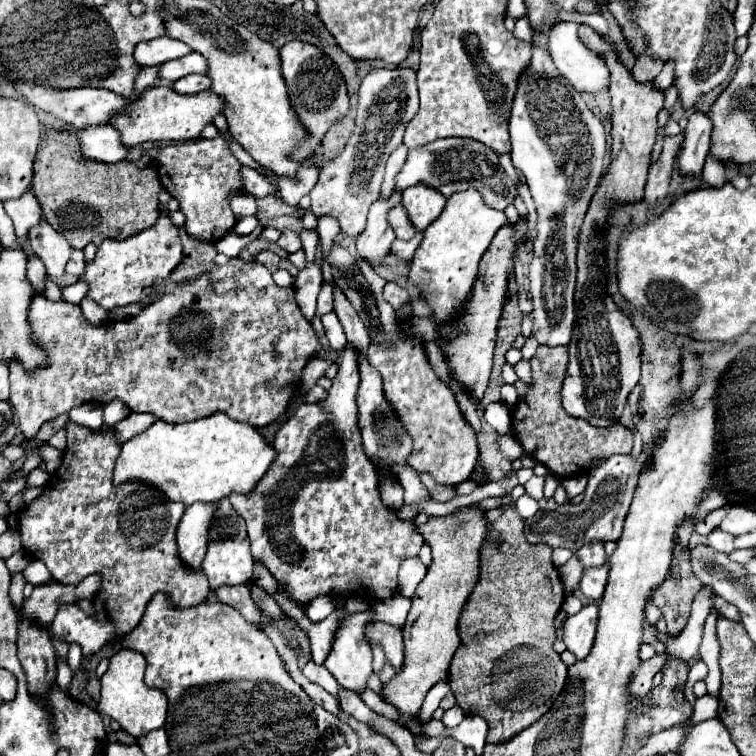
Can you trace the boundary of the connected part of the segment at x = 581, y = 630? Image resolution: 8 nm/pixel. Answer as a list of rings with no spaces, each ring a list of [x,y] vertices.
[[[591,602],[581,608],[575,616],[569,616],[563,626],[563,640],[567,650],[573,652],[579,660],[583,660],[593,644],[595,638],[595,624],[597,624],[597,604]]]

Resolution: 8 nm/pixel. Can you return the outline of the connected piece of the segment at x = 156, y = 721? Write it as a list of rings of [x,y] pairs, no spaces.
[[[119,650],[109,660],[109,670],[101,676],[101,698],[97,702],[97,710],[111,716],[121,724],[121,728],[133,738],[145,736],[151,730],[163,728],[167,714],[167,700],[163,692],[155,688],[147,688],[143,682],[145,660],[135,650]]]

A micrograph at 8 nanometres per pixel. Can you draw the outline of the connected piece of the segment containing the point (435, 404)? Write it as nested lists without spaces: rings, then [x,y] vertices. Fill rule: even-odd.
[[[401,338],[399,344],[389,348],[371,344],[369,362],[383,376],[385,396],[413,438],[413,454],[407,460],[409,466],[417,472],[431,472],[441,484],[459,484],[471,476],[477,462],[475,430],[461,414],[455,396],[431,370],[421,344],[421,340],[413,338]]]

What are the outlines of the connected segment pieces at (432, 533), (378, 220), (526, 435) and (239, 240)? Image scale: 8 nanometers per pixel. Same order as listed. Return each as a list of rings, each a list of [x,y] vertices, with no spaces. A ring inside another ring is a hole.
[[[465,506],[455,510],[453,514],[431,518],[427,524],[417,528],[419,534],[433,550],[433,564],[427,570],[427,576],[419,584],[413,606],[409,610],[407,622],[403,626],[403,642],[405,642],[405,664],[403,672],[395,674],[395,678],[383,686],[383,698],[391,702],[403,714],[401,724],[413,732],[413,718],[417,716],[425,694],[429,688],[447,678],[449,662],[459,648],[459,632],[457,622],[467,602],[467,596],[475,588],[479,580],[479,550],[489,532],[487,512],[477,506]]]
[[[393,190],[389,198],[379,198],[371,204],[367,228],[357,236],[357,252],[369,260],[379,262],[387,256],[391,242],[395,240],[395,232],[387,222],[387,212],[401,202],[401,192]]]
[[[539,346],[531,358],[533,382],[527,386],[517,380],[513,386],[519,394],[515,406],[511,406],[511,430],[525,454],[547,466],[555,476],[569,478],[595,470],[609,460],[611,454],[629,454],[633,448],[633,434],[627,426],[615,424],[607,428],[591,426],[583,418],[569,416],[561,406],[561,384],[567,372],[569,352],[567,346]]]
[[[258,224],[256,229],[249,235],[238,236],[235,232],[231,231],[218,240],[215,243],[215,247],[218,253],[222,253],[229,257],[238,256],[247,245],[258,238],[262,230],[263,227],[261,224]]]

